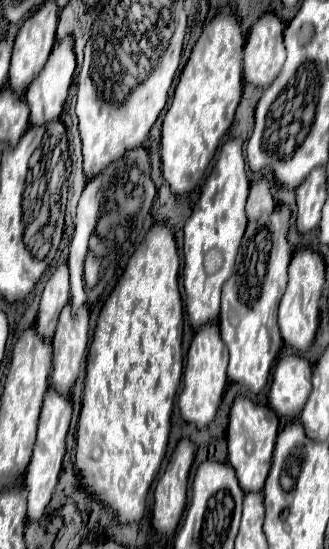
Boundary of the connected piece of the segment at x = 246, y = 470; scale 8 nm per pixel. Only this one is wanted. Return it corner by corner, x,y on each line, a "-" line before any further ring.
238,396
230,410
230,424
228,424
228,462
234,466
238,482
244,492
260,492
264,488
266,476
272,466
272,452
276,444
280,428
280,418
272,408
258,406
250,398

